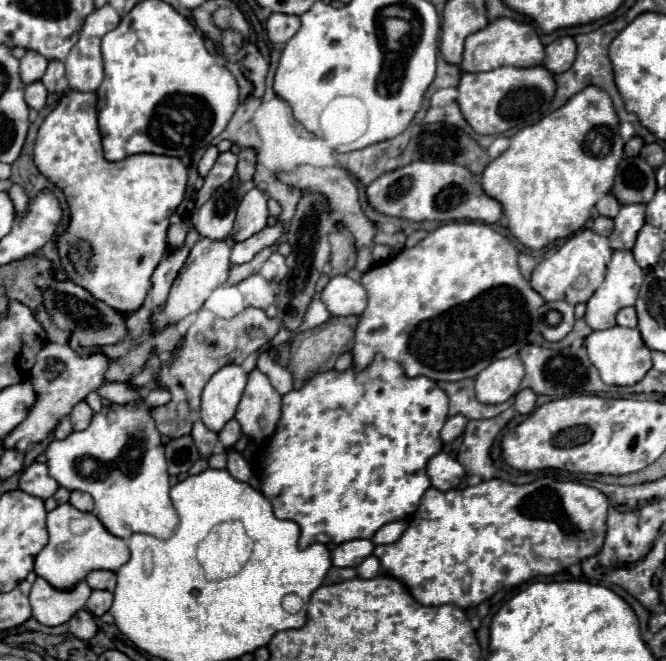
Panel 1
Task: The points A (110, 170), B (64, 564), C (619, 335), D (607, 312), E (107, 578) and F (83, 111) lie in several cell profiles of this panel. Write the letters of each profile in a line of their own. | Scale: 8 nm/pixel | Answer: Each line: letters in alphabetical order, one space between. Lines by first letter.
A F
B
C
D
E

